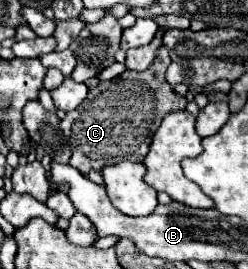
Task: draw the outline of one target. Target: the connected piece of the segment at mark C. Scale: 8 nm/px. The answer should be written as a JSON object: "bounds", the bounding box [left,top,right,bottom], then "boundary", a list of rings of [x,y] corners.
{"bounds":[61,47,187,175],"boundary":[[[159,47],[157,59],[149,65],[147,71],[123,71],[111,81],[101,81],[97,87],[89,89],[85,103],[75,111],[67,111],[61,121],[63,137],[71,147],[69,163],[79,169],[83,175],[89,171],[99,171],[105,165],[135,161],[141,163],[153,135],[153,121],[159,127],[159,119],[167,111],[185,110],[187,100],[175,93],[173,87],[165,81],[165,69],[169,67],[169,53],[165,47]]]}

